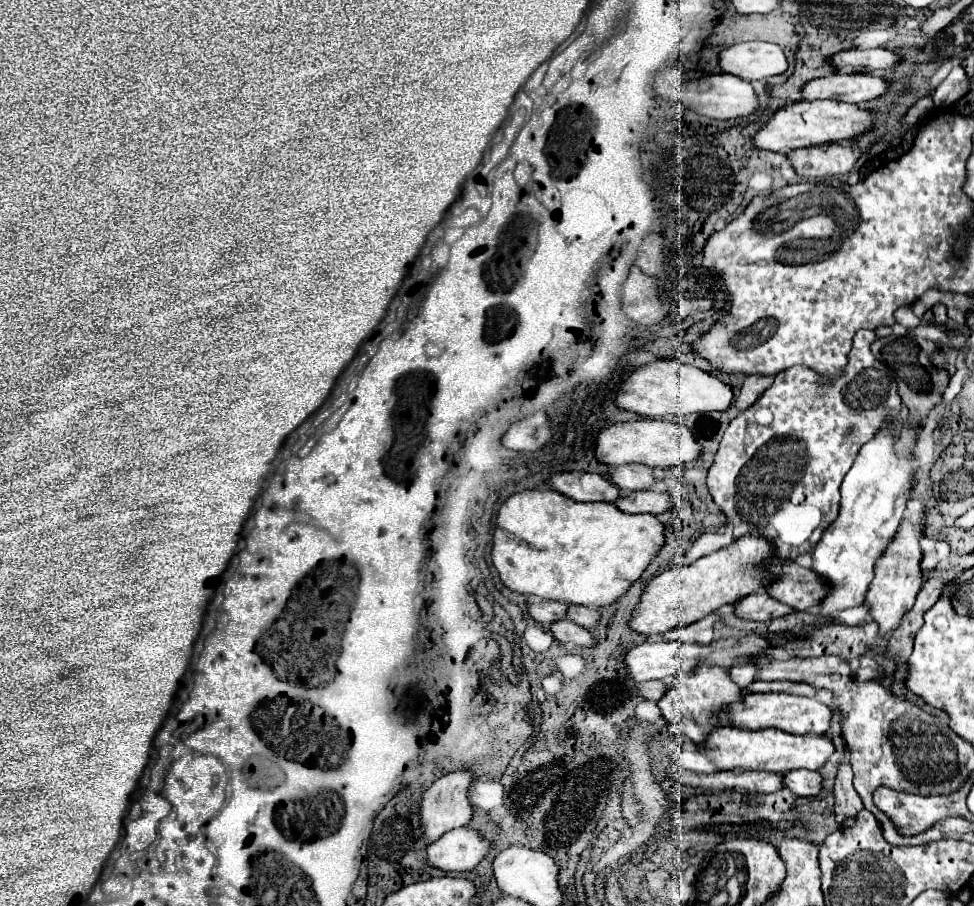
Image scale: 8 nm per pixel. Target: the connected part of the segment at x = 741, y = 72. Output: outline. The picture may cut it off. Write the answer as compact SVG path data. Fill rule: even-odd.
M738 42L718 54L718 68L746 82L782 74L788 68L780 46L770 42Z

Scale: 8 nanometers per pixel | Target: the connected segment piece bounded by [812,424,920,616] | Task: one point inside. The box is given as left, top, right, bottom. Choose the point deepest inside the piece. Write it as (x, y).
(874, 491)

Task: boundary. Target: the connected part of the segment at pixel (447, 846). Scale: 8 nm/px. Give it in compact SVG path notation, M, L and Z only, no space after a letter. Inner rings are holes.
M456 828L426 848L426 862L444 872L470 872L486 852L488 842L478 832L472 828Z

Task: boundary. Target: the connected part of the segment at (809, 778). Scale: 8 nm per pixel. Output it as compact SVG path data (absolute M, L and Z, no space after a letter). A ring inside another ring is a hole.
M790 770L782 776L782 784L796 796L816 796L822 788L822 776L812 770Z

